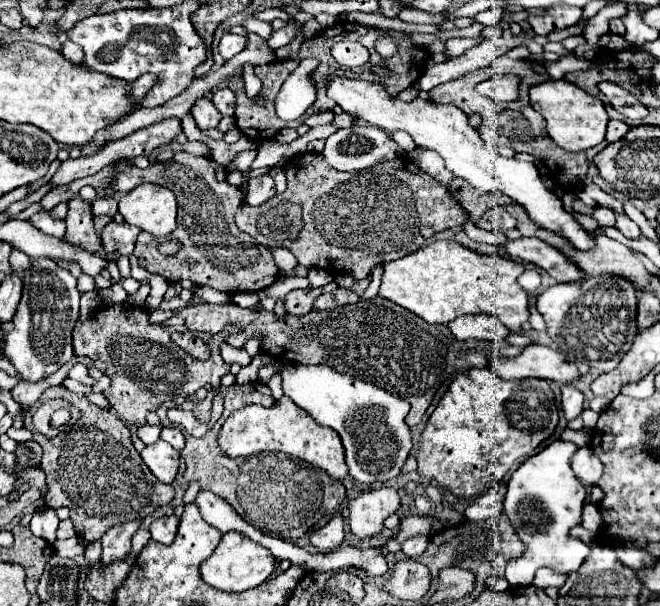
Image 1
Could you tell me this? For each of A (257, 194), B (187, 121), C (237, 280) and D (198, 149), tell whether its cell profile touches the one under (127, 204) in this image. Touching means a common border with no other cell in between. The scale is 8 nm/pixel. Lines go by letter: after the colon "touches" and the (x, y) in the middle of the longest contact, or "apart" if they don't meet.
A: apart
B: apart
C: touches (152, 183)
D: apart

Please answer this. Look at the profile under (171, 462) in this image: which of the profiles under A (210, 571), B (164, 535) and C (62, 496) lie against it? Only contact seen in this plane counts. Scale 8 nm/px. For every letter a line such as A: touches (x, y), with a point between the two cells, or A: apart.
A: apart
B: apart
C: touches (151, 471)

